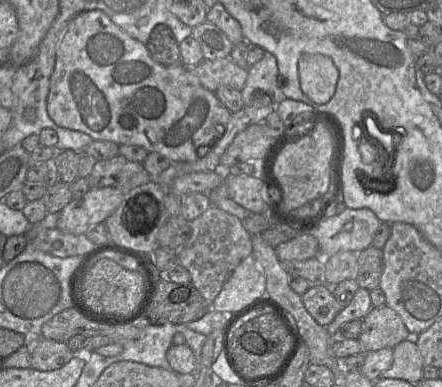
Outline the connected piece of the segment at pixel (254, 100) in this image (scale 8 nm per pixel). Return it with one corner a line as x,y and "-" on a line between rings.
269,52
248,69
248,77
242,89
245,106
276,106
286,99
280,88
277,60

